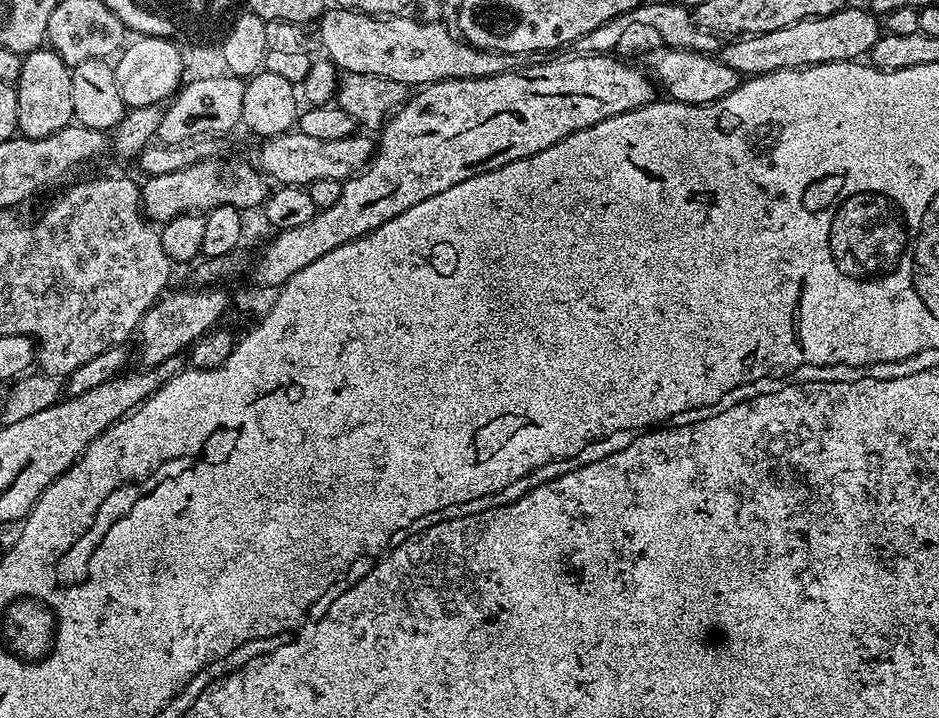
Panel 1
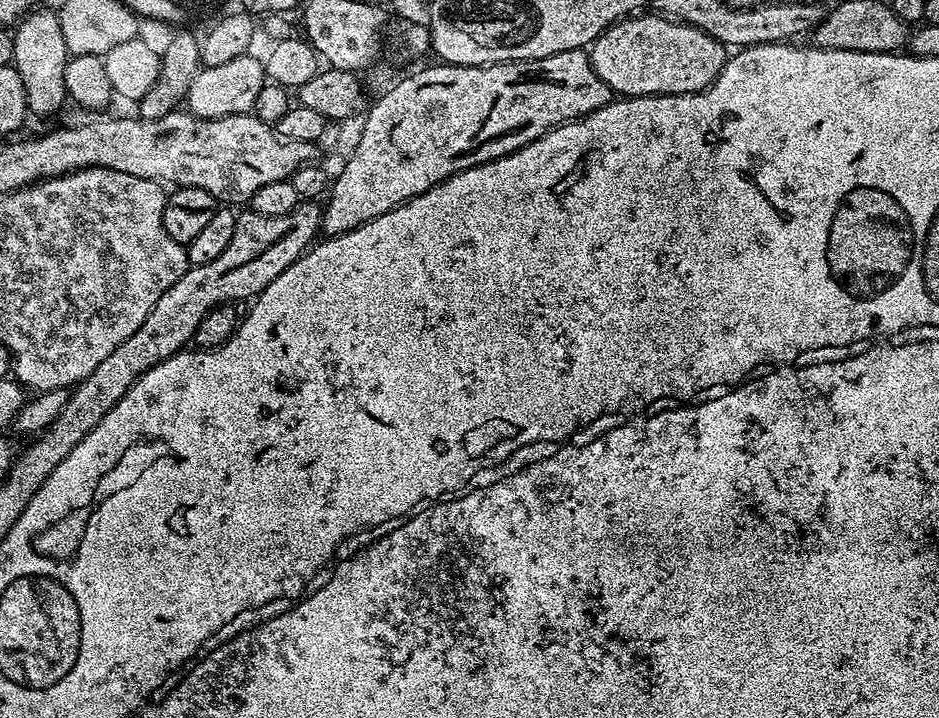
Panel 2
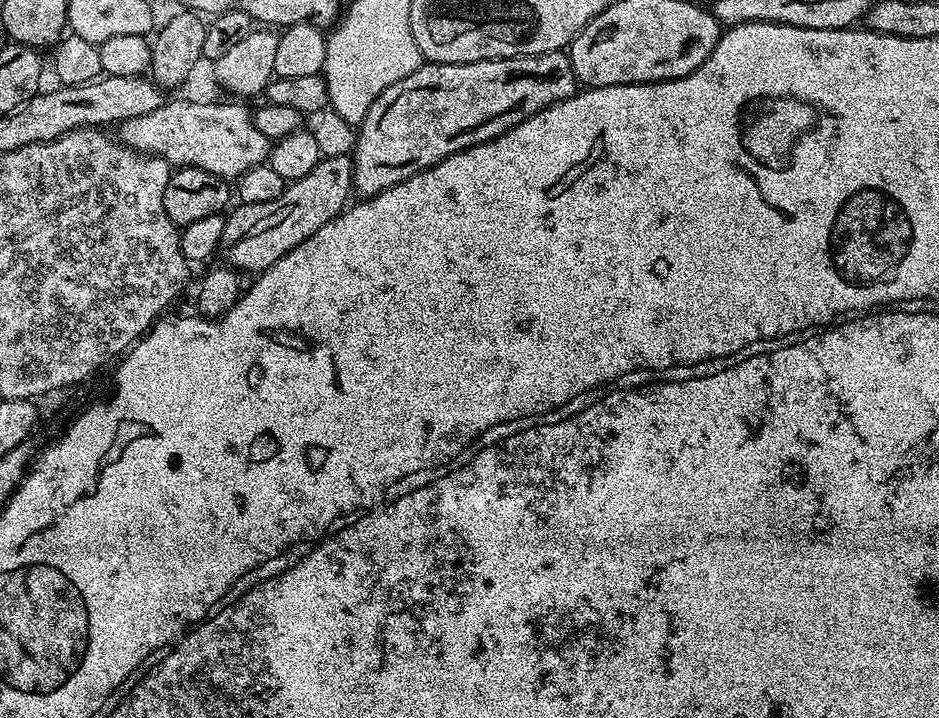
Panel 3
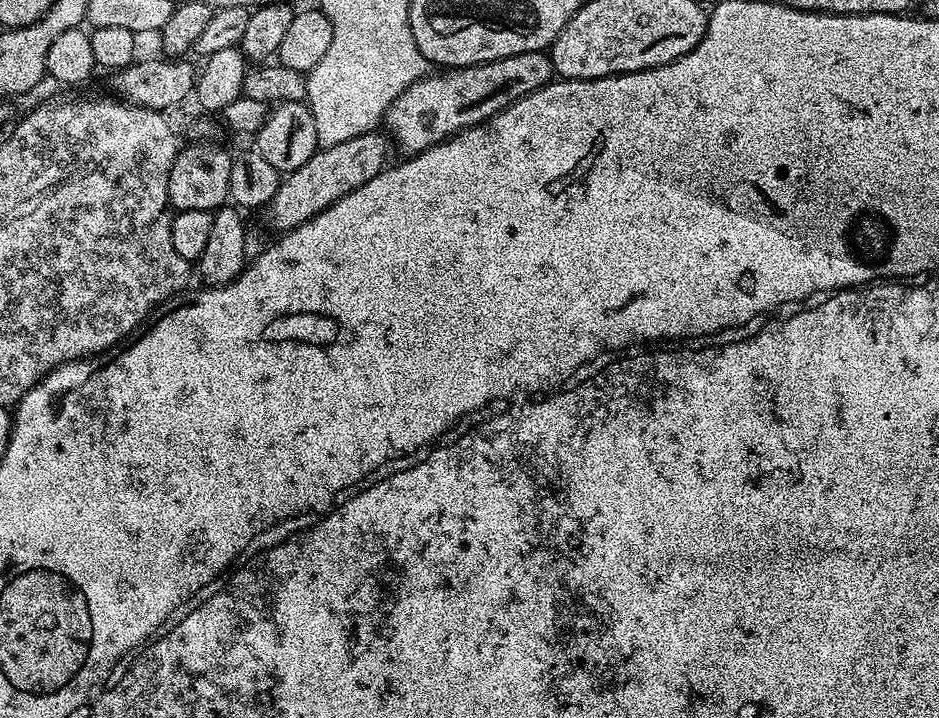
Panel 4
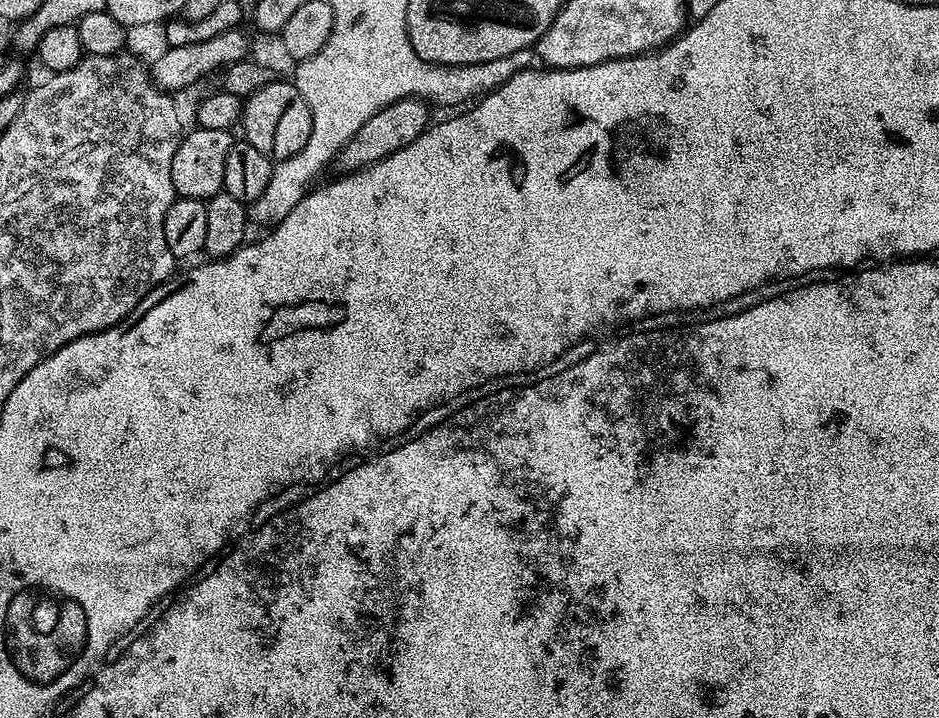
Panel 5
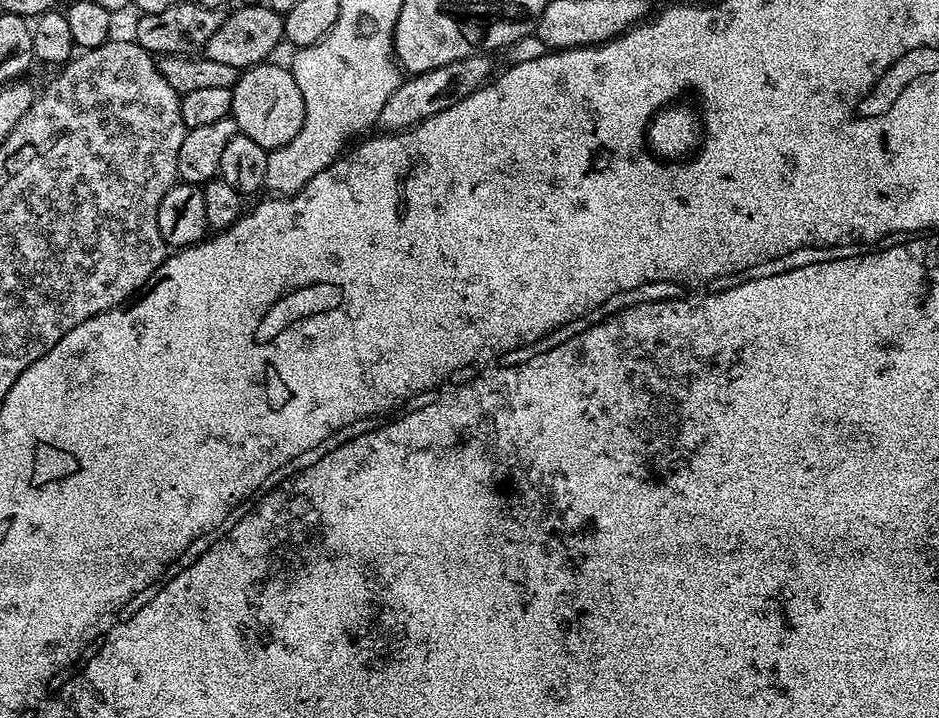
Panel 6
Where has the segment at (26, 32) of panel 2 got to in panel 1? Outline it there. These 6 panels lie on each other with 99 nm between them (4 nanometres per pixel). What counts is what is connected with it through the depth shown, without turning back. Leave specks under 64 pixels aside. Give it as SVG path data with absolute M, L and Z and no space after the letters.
M41 46L24 56L22 74L15 89L18 98L16 127L21 137L29 140L46 138L73 123L72 68L64 64L51 47Z

